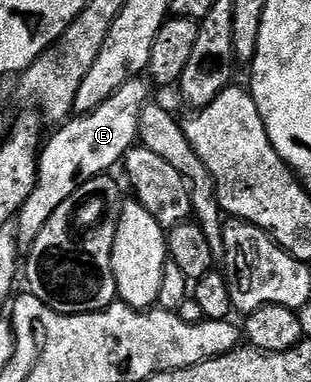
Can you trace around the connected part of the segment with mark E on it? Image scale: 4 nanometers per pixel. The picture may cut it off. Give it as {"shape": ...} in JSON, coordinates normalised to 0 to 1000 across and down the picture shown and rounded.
{"shape":[[[441,202],[389,220],[389,230],[376,230],[376,241],[363,241],[363,251],[350,251],[325,283],[232,306],[180,338],[190,343],[167,361],[161,353],[135,374],[119,482],[106,503],[93,503],[93,524],[80,524],[55,563],[64,657],[100,652],[119,618],[132,618],[132,597],[158,586],[158,565],[170,565],[170,555],[196,545],[196,534],[209,534],[209,524],[235,513],[260,482],[341,458],[379,424],[386,432],[405,416],[412,393],[437,380],[460,291],[476,275],[473,254],[489,236],[460,212],[457,202]]]}

